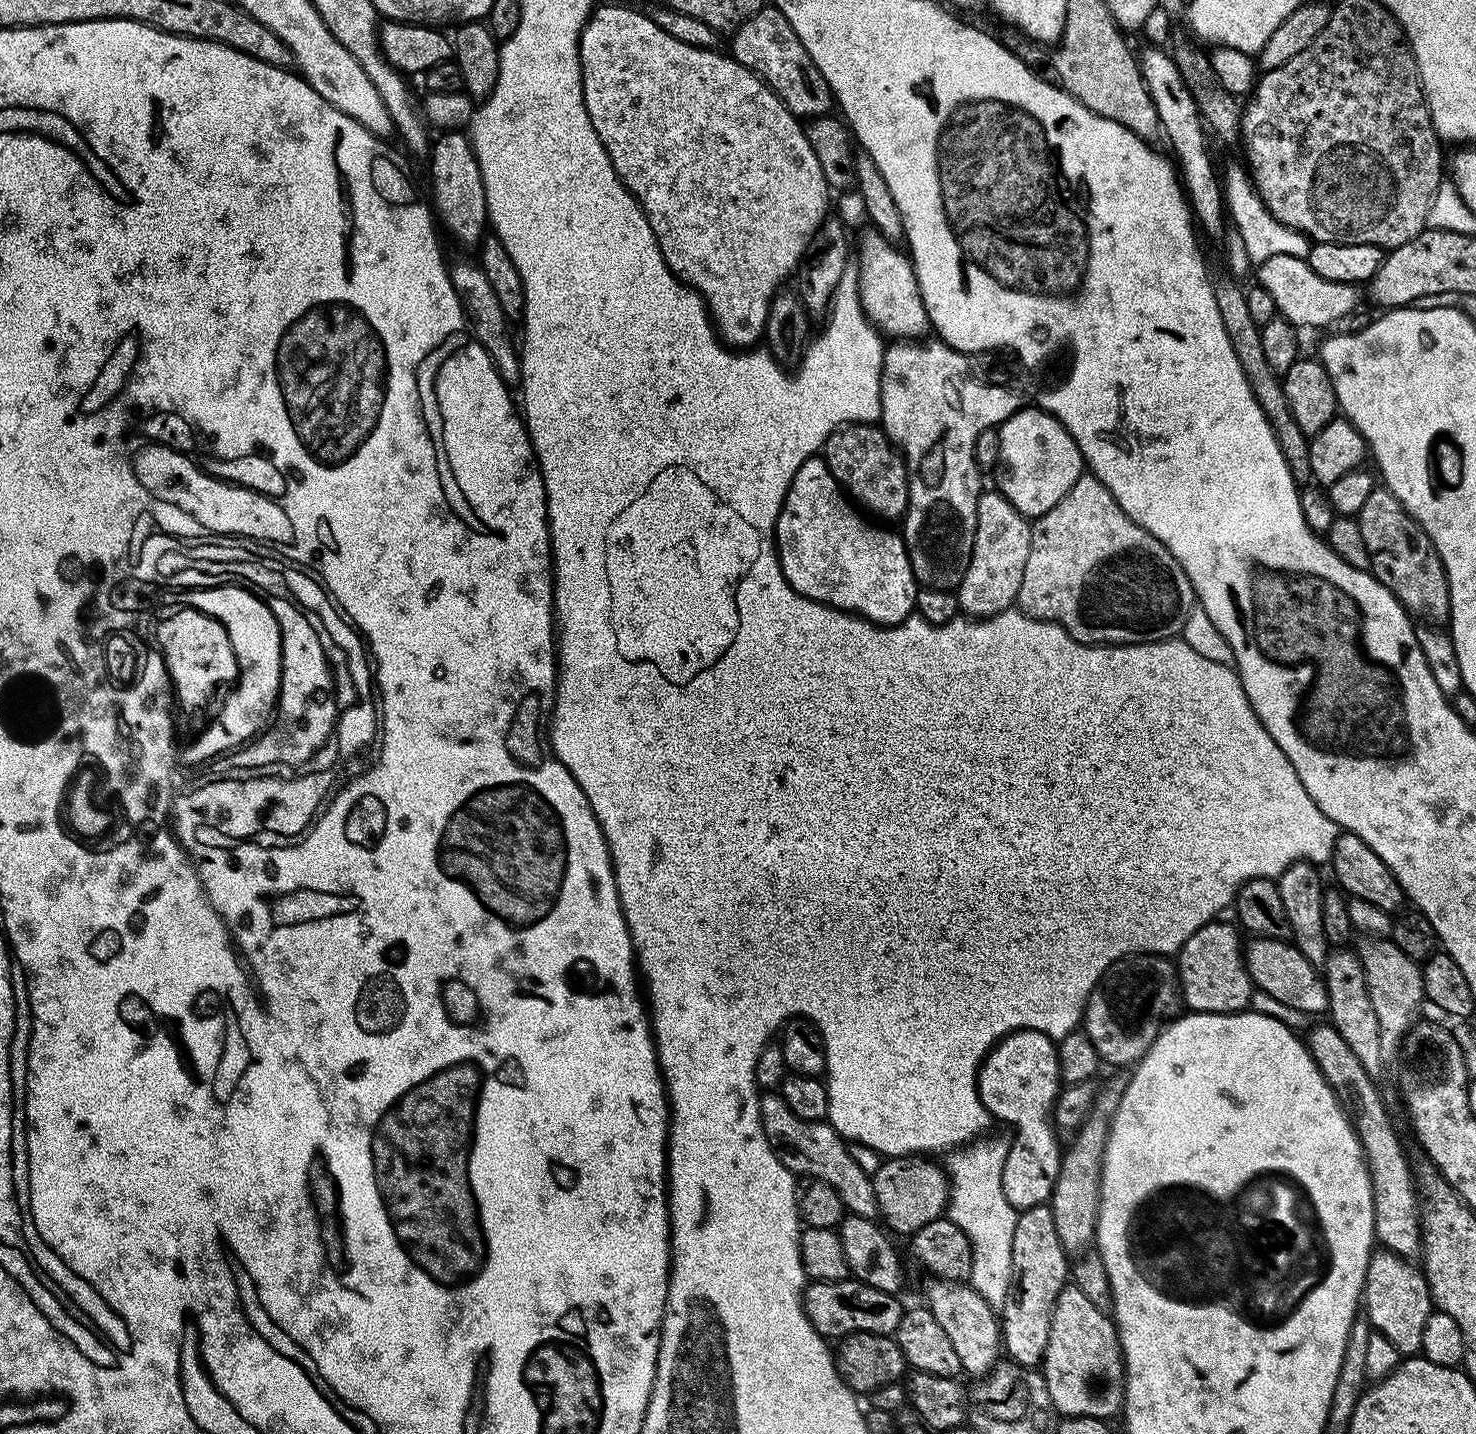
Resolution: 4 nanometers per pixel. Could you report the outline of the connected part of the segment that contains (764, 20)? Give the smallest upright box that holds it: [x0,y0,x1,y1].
[730,6,834,118]

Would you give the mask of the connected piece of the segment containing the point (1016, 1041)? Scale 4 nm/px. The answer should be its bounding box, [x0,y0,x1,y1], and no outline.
[976,1028,1062,1210]

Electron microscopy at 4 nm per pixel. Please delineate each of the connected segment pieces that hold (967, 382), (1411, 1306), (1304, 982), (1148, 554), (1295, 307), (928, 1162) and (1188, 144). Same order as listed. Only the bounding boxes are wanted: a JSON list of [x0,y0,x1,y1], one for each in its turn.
[[878,338,1024,590],[1362,1251,1434,1354],[1243,936,1328,1014],[1018,474,1193,646],[1255,254,1360,330],[871,1154,950,1238],[1138,46,1226,241]]

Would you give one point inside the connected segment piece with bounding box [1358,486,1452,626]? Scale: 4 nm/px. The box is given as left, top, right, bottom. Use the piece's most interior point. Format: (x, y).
(1403, 558)

